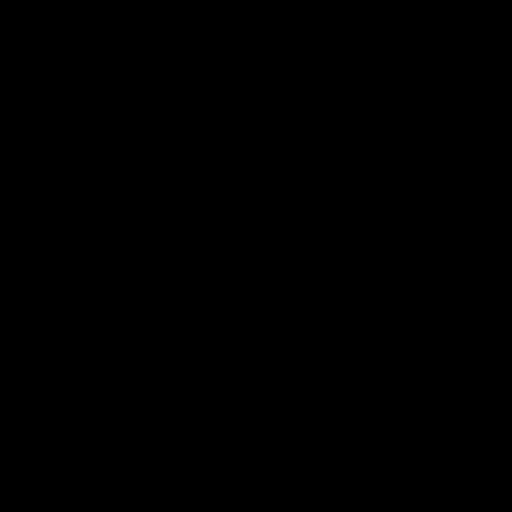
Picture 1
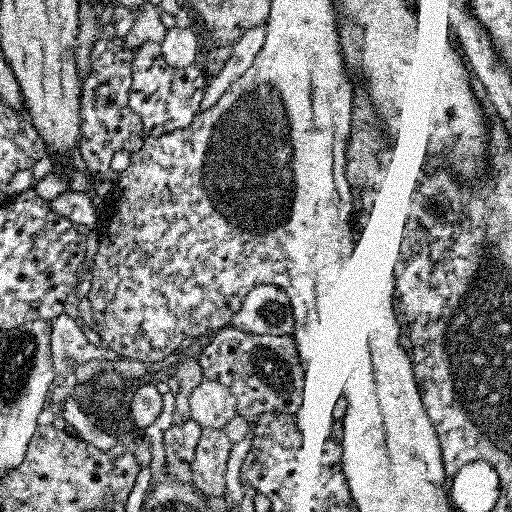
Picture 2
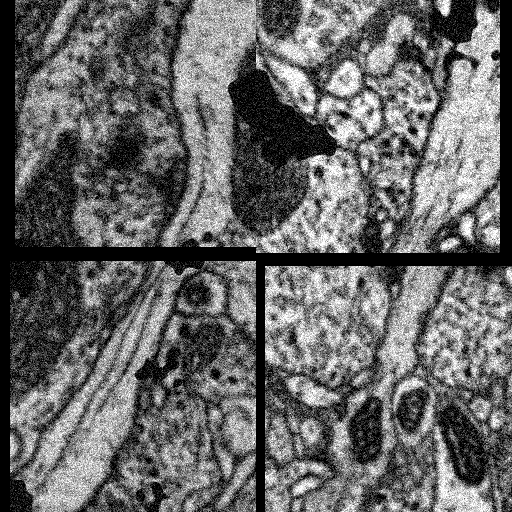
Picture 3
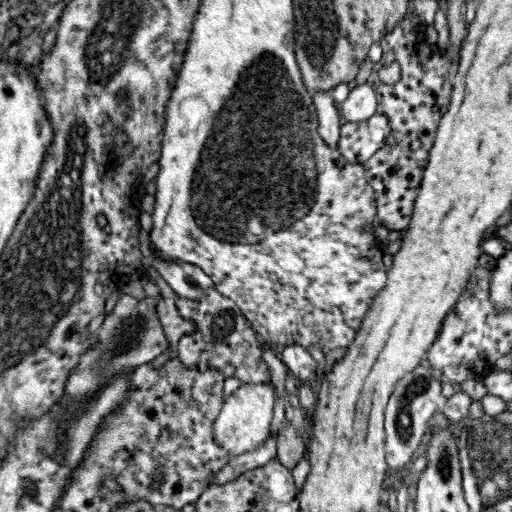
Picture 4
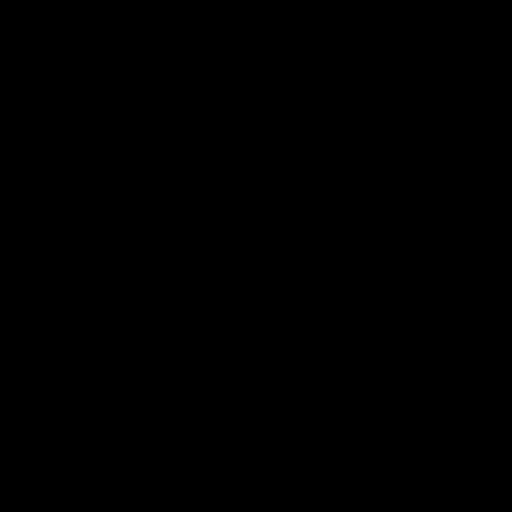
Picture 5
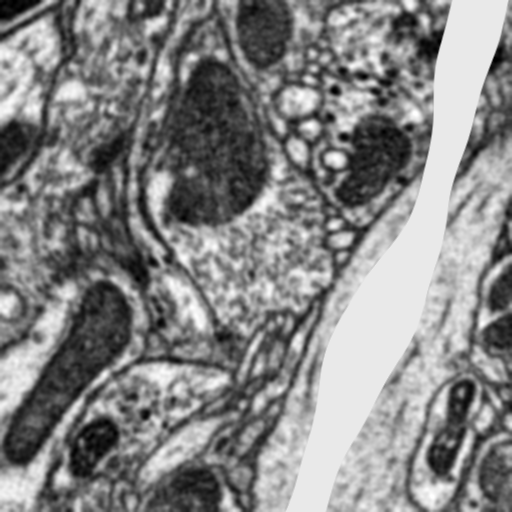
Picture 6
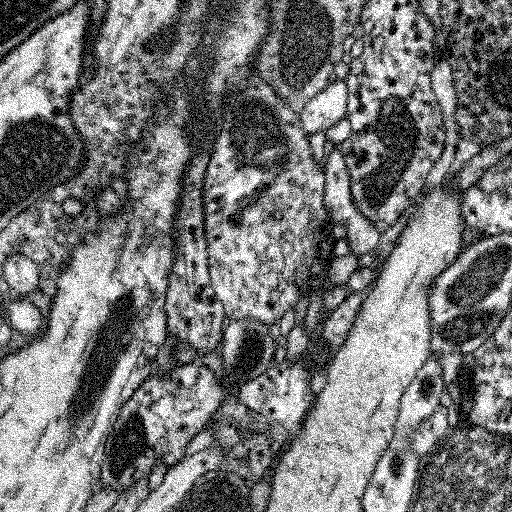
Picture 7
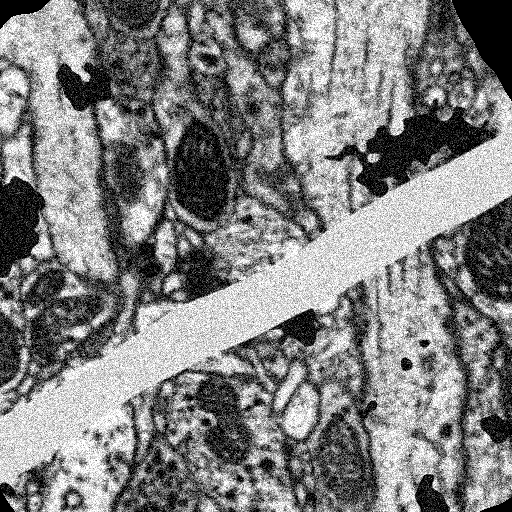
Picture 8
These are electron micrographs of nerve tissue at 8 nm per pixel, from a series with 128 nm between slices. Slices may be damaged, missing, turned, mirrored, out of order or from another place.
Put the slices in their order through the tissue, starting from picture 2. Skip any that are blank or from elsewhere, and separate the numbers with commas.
2, 3, 4, 6, 7, 8

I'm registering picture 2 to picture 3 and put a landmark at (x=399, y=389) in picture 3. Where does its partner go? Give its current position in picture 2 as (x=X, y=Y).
(x=76, y=342)

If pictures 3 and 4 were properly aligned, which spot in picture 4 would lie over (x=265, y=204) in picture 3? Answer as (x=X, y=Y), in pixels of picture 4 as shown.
(x=258, y=213)

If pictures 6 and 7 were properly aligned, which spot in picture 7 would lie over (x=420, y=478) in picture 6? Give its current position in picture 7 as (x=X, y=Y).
(x=381, y=485)

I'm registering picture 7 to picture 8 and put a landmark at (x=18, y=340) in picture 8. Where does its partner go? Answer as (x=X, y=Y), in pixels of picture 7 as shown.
(x=510, y=294)

